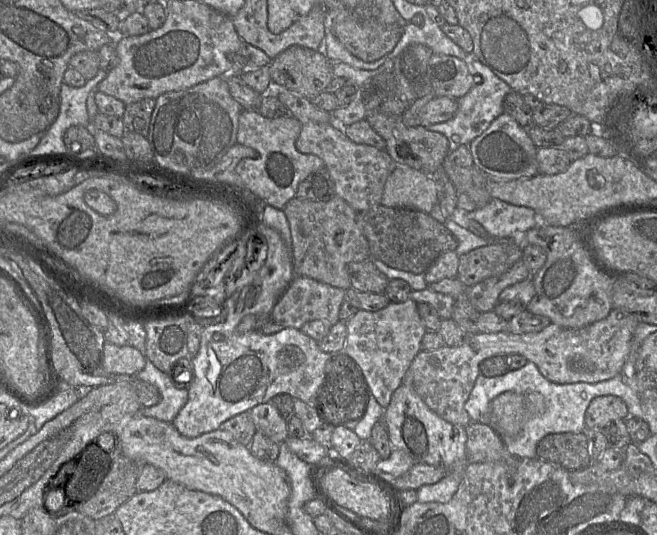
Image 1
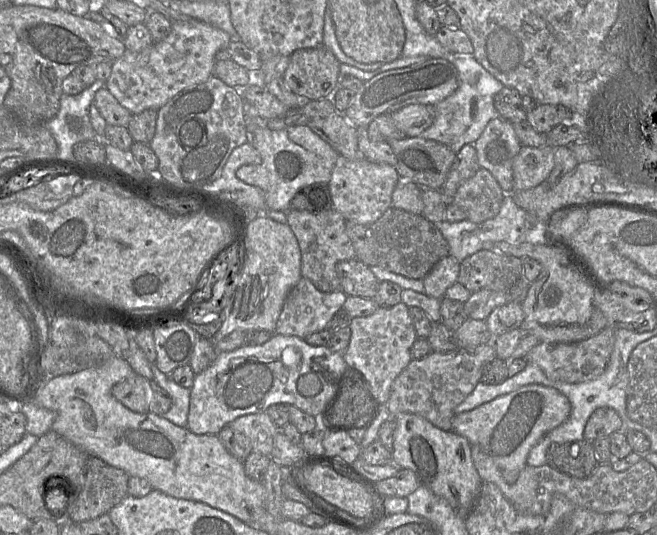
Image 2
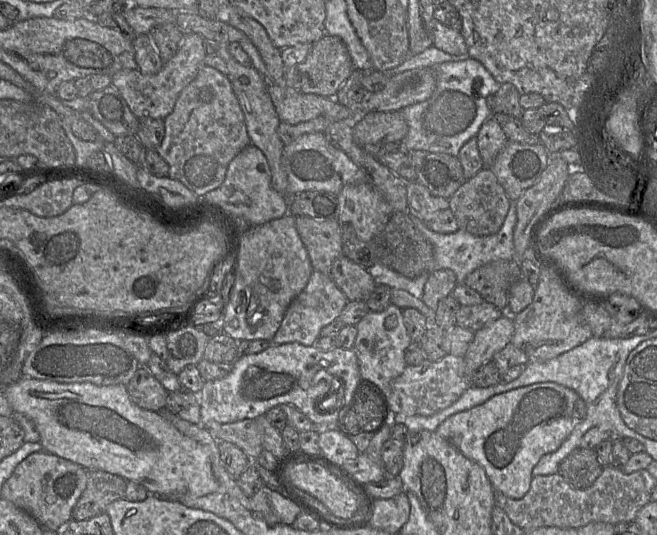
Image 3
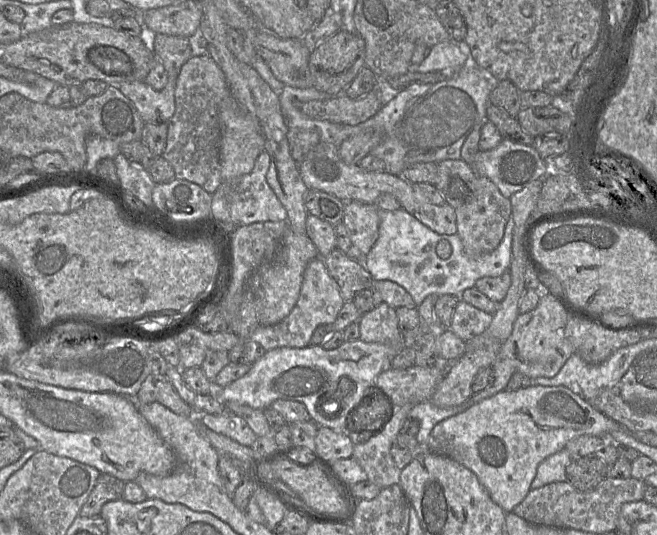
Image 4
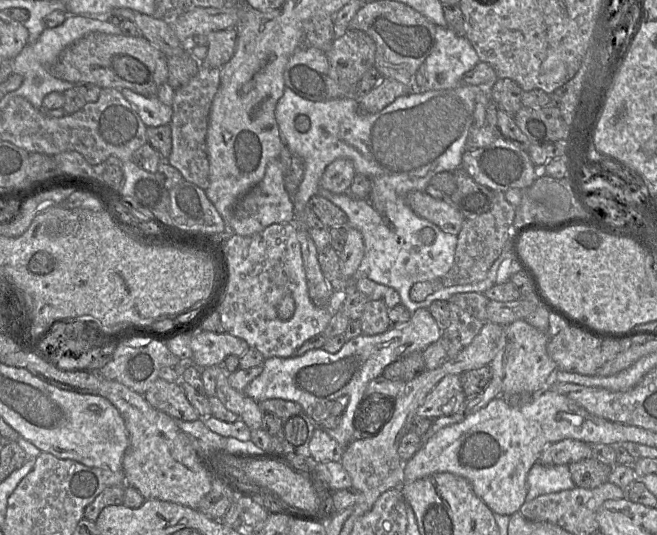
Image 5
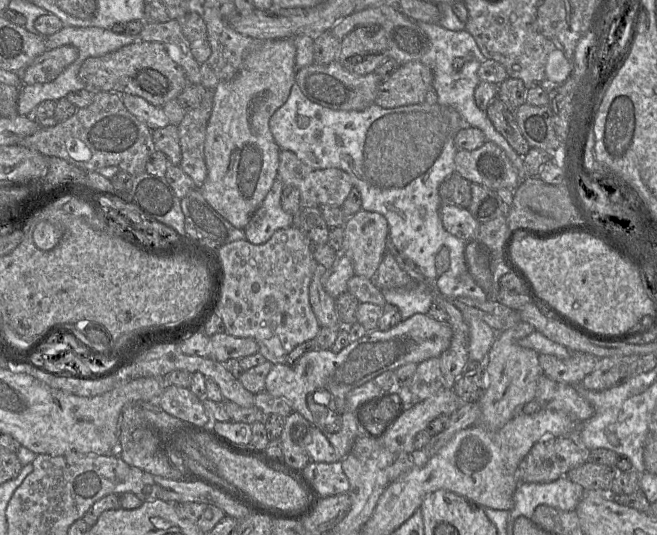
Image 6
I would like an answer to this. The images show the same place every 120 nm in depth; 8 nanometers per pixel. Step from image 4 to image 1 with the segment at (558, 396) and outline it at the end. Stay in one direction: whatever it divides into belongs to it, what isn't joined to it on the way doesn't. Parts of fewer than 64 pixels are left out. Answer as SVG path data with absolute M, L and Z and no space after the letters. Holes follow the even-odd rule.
M504 392L492 400L489 412L479 422L490 426L503 442L514 439L525 422L545 410L545 401L538 392Z

